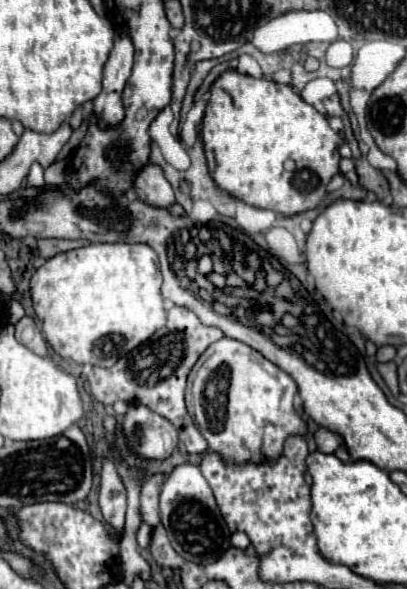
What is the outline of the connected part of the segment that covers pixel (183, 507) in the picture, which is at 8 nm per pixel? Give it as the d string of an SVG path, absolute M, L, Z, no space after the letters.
M192 463L178 465L168 475L160 493L160 519L166 527L174 551L186 561L192 561L196 565L208 565L220 559L220 555L224 555L224 551L230 547L232 533L226 527L224 517L220 515L208 481L204 479L200 467Z

